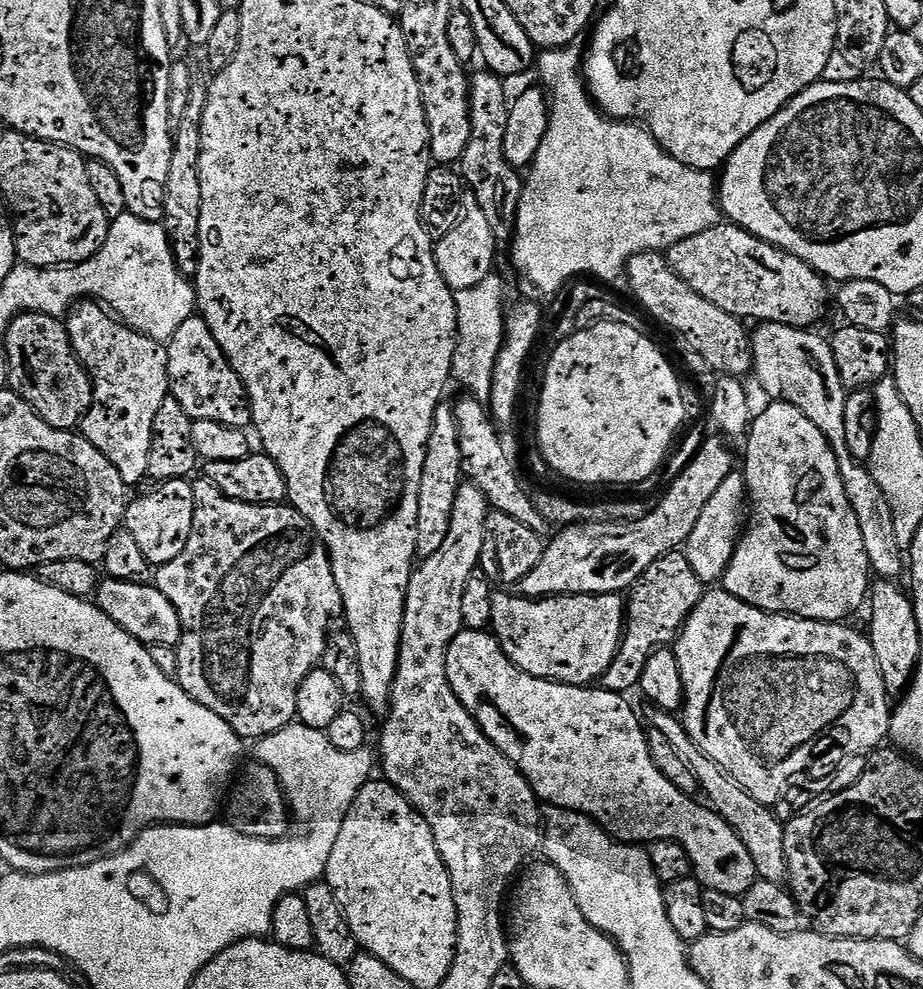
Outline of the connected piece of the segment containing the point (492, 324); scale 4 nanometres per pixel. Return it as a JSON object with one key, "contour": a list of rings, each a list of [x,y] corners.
{"contour":[[[499,275],[487,276],[483,282],[470,288],[455,293],[456,298],[456,349],[452,359],[452,376],[461,384],[463,391],[487,405],[490,398],[490,390],[494,382],[494,366],[500,353],[500,347],[504,341],[504,318],[506,315],[506,303],[504,304],[504,284],[498,278]]]}

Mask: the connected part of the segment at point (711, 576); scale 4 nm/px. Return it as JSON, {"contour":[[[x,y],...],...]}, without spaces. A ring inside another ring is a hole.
{"contour":[[[733,470],[726,482],[718,486],[710,497],[710,502],[702,506],[702,514],[698,517],[698,522],[694,525],[694,530],[690,530],[690,538],[683,546],[686,562],[690,562],[690,570],[698,574],[698,578],[706,585],[712,586],[715,582],[723,581],[726,570],[734,558],[736,543],[742,535],[742,525],[746,520],[746,501],[748,498],[748,487],[743,471]]]}

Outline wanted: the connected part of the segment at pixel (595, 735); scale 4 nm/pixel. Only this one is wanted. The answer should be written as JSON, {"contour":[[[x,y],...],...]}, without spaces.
{"contour":[[[461,630],[453,638],[446,653],[446,674],[454,694],[460,699],[464,709],[476,719],[480,729],[490,738],[492,745],[523,774],[526,782],[534,790],[537,800],[543,802],[548,808],[565,808],[571,812],[581,812],[584,816],[596,821],[609,836],[615,836],[618,840],[631,842],[637,846],[653,840],[676,840],[684,847],[686,854],[690,854],[693,873],[705,888],[722,890],[722,894],[734,894],[743,897],[744,893],[750,890],[750,886],[756,883],[758,877],[754,870],[754,861],[750,858],[746,846],[742,846],[742,838],[738,838],[738,834],[734,834],[732,827],[717,812],[713,812],[711,807],[705,806],[703,803],[700,803],[701,805],[695,804],[697,801],[693,797],[687,796],[682,790],[678,790],[678,786],[674,786],[674,782],[670,782],[670,778],[666,778],[666,774],[662,774],[662,770],[658,770],[658,766],[654,766],[654,758],[650,756],[648,733],[645,725],[642,720],[642,725],[640,725],[635,710],[624,701],[627,699],[621,693],[608,692],[603,686],[559,684],[556,680],[543,680],[537,676],[526,674],[504,653],[495,635],[488,630]]]}

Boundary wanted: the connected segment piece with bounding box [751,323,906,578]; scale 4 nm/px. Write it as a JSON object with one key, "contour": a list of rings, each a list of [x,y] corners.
{"contour":[[[761,323],[757,332],[751,333],[752,338],[752,372],[764,392],[776,402],[783,402],[802,410],[818,430],[828,439],[828,445],[834,450],[836,461],[842,474],[842,486],[846,486],[846,498],[850,498],[850,506],[854,510],[854,518],[858,518],[858,526],[862,530],[862,546],[866,546],[866,558],[871,571],[880,578],[900,578],[906,572],[906,549],[898,546],[898,533],[894,527],[894,510],[890,510],[890,502],[886,502],[886,494],[882,494],[882,486],[872,476],[871,471],[861,461],[856,460],[846,442],[846,404],[849,389],[844,387],[838,374],[838,366],[834,366],[832,345],[807,328],[792,328],[789,324]]]}

